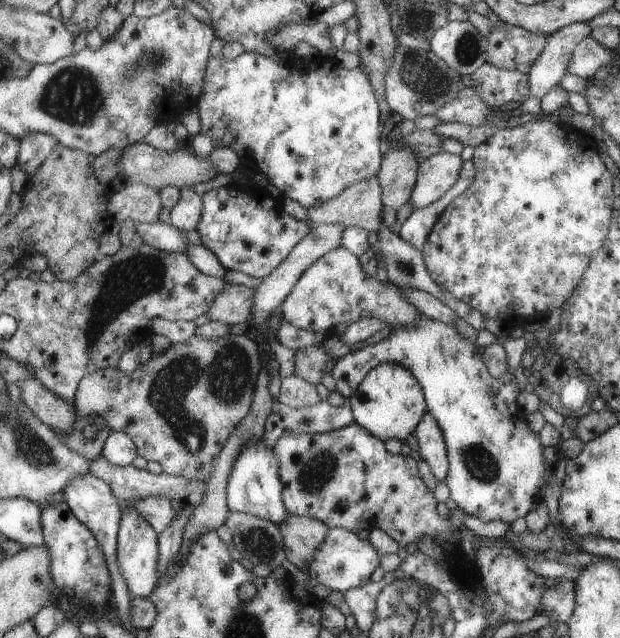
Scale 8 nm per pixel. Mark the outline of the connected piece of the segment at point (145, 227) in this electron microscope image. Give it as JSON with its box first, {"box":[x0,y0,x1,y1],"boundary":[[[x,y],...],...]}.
{"box":[136,221,189,254],"boundary":[[[161,221],[137,223],[136,230],[145,243],[155,247],[157,250],[174,253],[184,252],[186,254],[186,246],[189,243],[186,238],[186,232],[175,228],[173,225],[168,225]]]}

